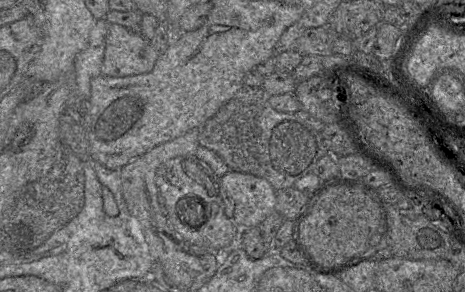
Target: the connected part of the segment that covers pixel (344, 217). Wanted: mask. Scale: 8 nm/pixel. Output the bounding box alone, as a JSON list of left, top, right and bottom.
[299,185,383,267]

